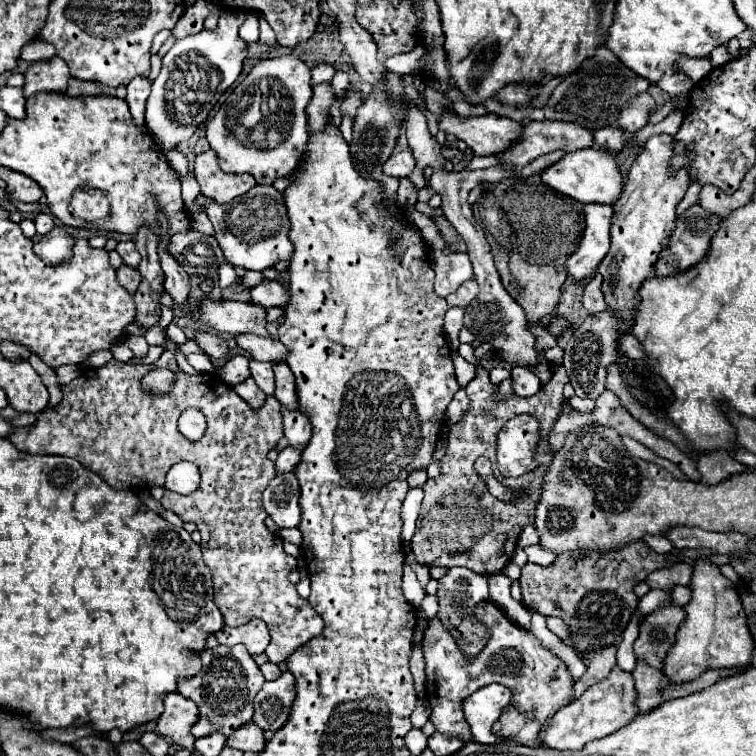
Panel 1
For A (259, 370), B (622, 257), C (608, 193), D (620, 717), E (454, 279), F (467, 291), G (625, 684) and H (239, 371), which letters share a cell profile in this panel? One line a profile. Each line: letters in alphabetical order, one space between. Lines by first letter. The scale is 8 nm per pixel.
A
B
C
D G
E
F
H

